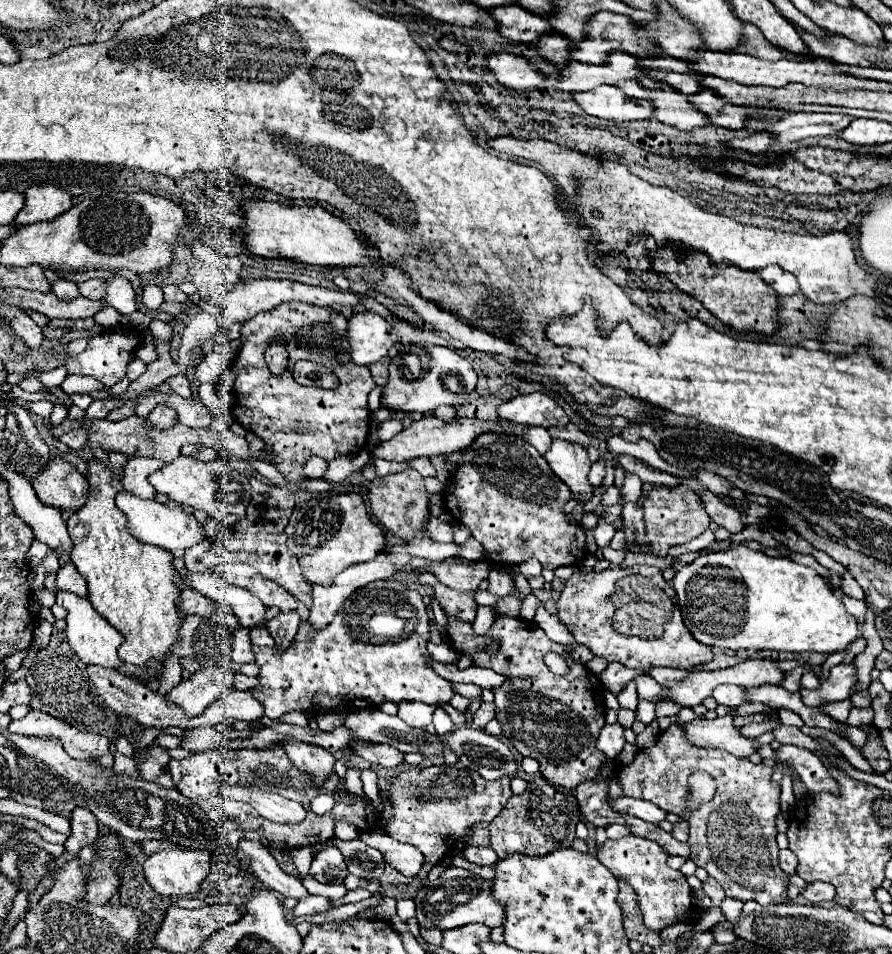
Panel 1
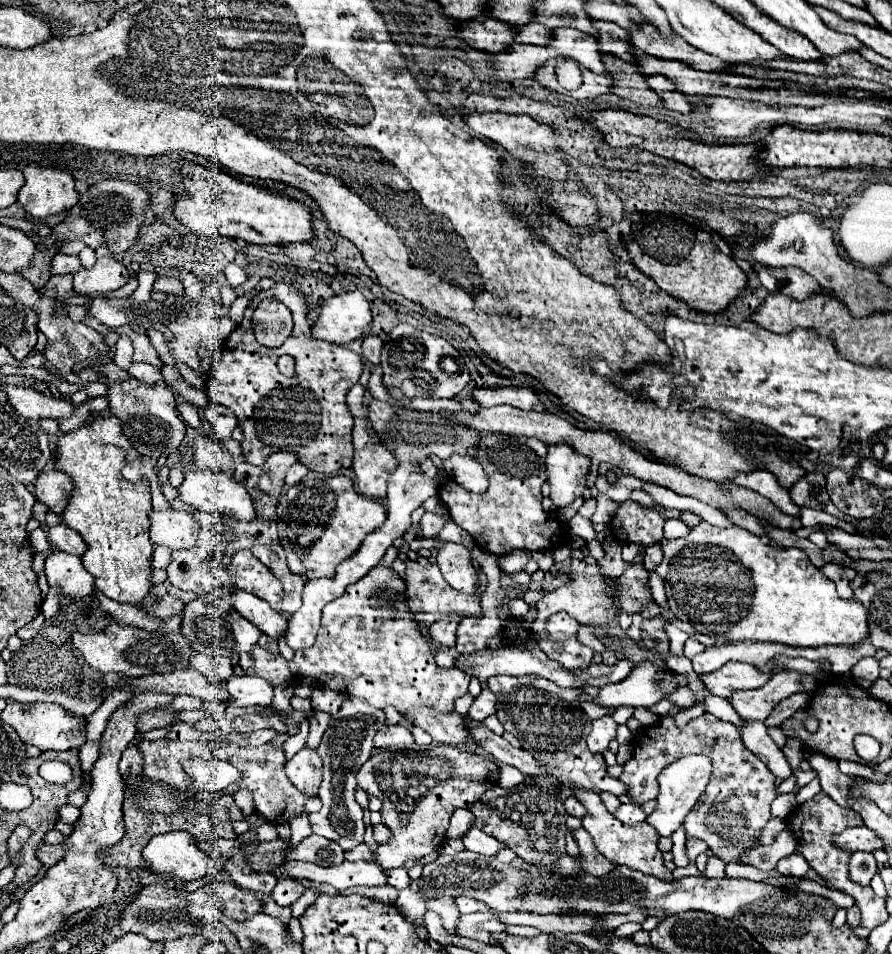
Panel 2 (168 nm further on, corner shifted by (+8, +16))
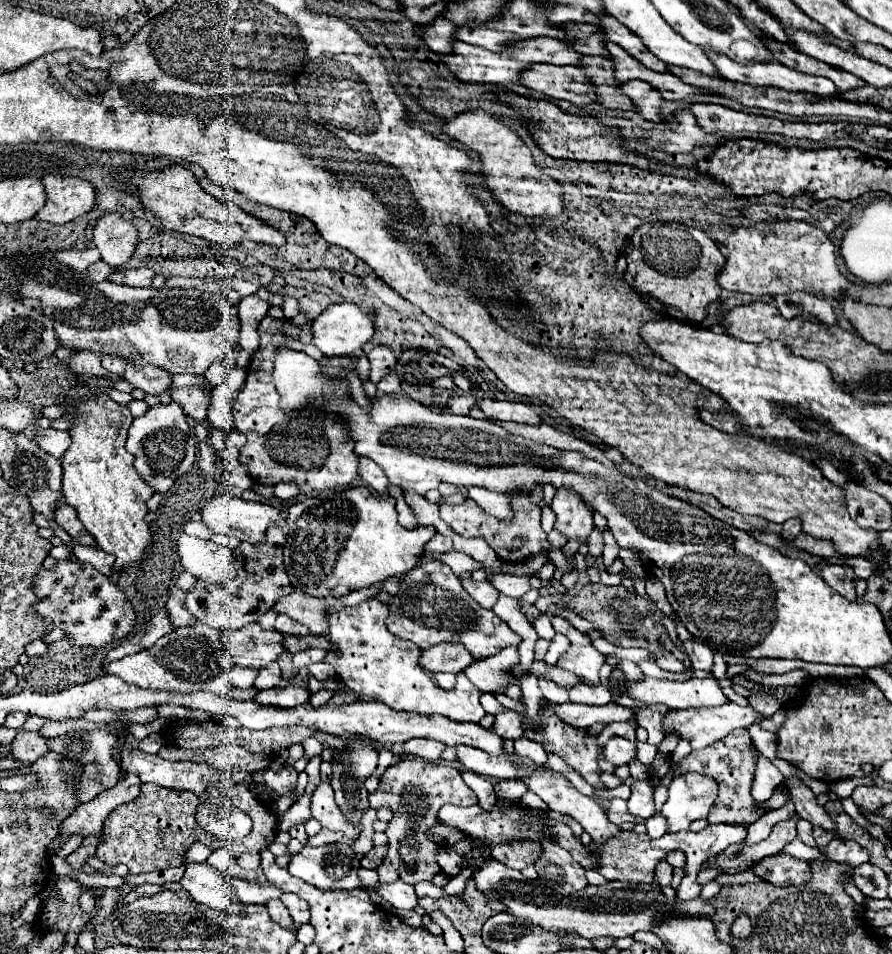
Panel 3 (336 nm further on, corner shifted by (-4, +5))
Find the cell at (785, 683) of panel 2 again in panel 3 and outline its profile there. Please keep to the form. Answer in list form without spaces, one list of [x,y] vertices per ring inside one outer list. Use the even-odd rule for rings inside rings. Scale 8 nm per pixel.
[[[732,701],[720,705],[720,707],[708,707],[708,709],[682,709],[682,711],[670,711],[664,719],[664,733],[678,731],[682,739],[688,739],[692,749],[704,749],[720,739],[724,739],[732,729],[744,727],[748,729],[752,723],[760,723],[764,717],[750,705],[740,707]]]

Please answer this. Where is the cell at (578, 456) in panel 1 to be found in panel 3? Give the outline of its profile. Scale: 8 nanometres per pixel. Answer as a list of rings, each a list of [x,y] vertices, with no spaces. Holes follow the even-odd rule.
[[[560,489],[554,495],[552,511],[556,513],[556,529],[566,535],[568,539],[582,539],[588,537],[594,523],[592,523],[592,511],[588,503],[570,489]]]

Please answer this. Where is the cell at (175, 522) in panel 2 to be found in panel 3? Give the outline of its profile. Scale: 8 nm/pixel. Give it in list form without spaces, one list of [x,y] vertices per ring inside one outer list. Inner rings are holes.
[[[182,533],[176,539],[176,551],[182,567],[196,579],[204,579],[208,583],[220,583],[236,577],[232,551],[226,547],[218,551],[218,545],[214,541],[204,541]]]

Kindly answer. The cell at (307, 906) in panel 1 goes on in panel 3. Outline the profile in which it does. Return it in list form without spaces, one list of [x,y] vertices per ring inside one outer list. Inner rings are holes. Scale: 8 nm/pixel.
[[[284,893],[280,899],[288,907],[288,911],[290,911],[296,925],[302,925],[302,923],[310,921],[310,909],[308,909],[308,903],[304,899],[300,899],[294,893]]]

